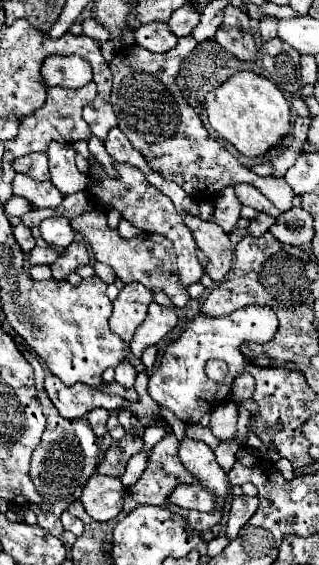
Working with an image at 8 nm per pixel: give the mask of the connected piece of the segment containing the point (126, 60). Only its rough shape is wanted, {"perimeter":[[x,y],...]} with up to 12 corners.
{"perimeter":[[197,40],[109,62],[119,130],[151,168],[212,200],[245,182],[281,212],[295,196],[209,136],[173,90]]}

